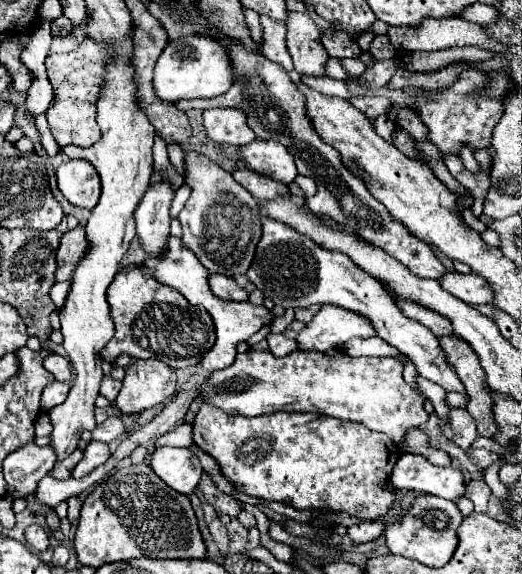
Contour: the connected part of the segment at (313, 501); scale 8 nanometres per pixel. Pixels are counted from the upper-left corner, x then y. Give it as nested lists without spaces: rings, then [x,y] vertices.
[[[203,402],[195,420],[193,420],[193,442],[207,454],[211,454],[223,476],[231,482],[231,484],[241,484],[245,494],[249,494],[249,484],[251,484],[251,494],[265,498],[265,500],[277,500],[277,502],[285,502],[289,506],[295,506],[297,510],[315,510],[315,508],[331,508],[333,512],[347,512],[353,516],[361,516],[367,520],[375,520],[379,516],[385,516],[391,508],[391,504],[395,502],[395,494],[391,490],[385,490],[383,484],[387,482],[397,458],[399,458],[399,450],[397,446],[393,446],[393,442],[389,442],[389,438],[381,432],[373,432],[365,426],[361,426],[359,422],[341,422],[337,418],[325,418],[319,414],[307,414],[307,412],[271,412],[271,414],[263,414],[263,416],[255,416],[255,418],[245,418],[245,416],[231,416],[225,410],[213,406],[211,402]]]

